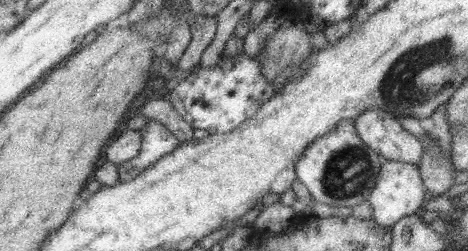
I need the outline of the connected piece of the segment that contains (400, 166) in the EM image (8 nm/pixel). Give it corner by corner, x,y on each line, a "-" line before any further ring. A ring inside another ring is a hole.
384,160
379,173
377,173
375,185
369,193
368,202
372,208
372,220
379,226
391,227
403,216
421,212
421,206
426,197
426,188
423,186
417,165
395,160

